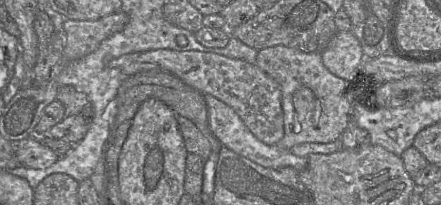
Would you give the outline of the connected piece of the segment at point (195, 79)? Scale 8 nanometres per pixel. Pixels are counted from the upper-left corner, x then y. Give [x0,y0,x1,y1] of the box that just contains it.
[109,49,284,145]

